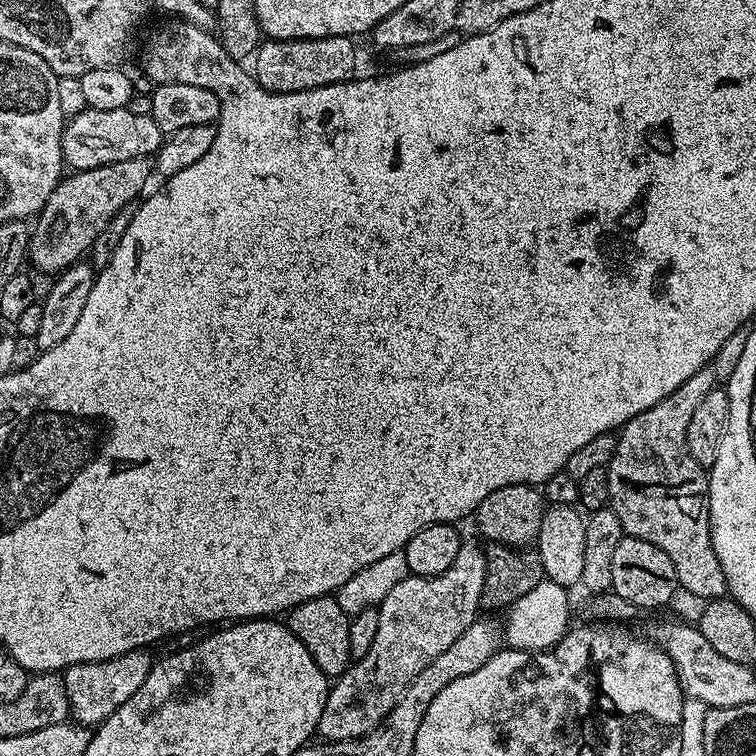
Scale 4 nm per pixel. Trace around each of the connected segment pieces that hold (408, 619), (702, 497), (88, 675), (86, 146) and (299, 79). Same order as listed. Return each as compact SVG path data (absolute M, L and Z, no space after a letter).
M468 542L461 543L458 558L450 562L450 570L442 570L437 576L410 574L398 582L378 606L378 635L370 650L335 677L329 687L319 735L331 742L356 740L374 731L390 710L394 710L400 695L412 685L414 678L478 619L483 585L484 548Z
M705 366L686 378L674 394L666 394L662 402L650 406L650 410L642 410L634 418L627 420L619 429L616 449L606 467L610 482L609 505L618 514L618 522L622 522L624 534L634 538L642 538L650 542L650 546L658 546L670 562L674 562L676 583L700 602L719 600L728 596L726 574L722 574L722 566L718 562L718 554L714 554L714 542L710 534L710 514L708 513L708 472L701 468L688 449L688 427L698 402L706 398L713 388L717 387L715 367Z
M137 650L127 652L121 656L115 656L109 660L100 662L82 662L69 668L65 668L62 675L66 694L68 695L68 707L70 716L75 723L85 726L99 726L103 724L142 682L146 682L146 674L150 674L154 663L154 656L151 651Z
M128 107L118 110L94 110L84 108L67 121L62 134L64 163L69 169L110 166L114 162L126 162L126 158L151 157L160 148L160 127L146 114L130 114Z
M327 36L309 40L265 39L254 53L254 75L268 92L301 92L331 84L343 84L353 79L356 68L356 48L351 36Z

